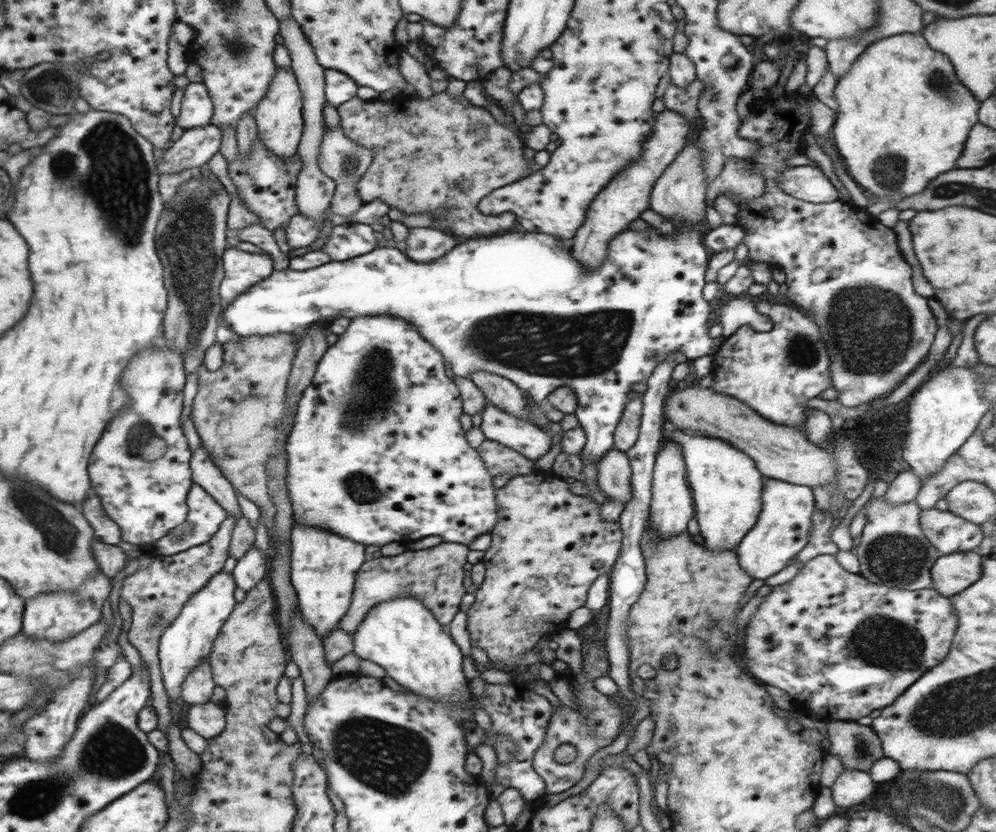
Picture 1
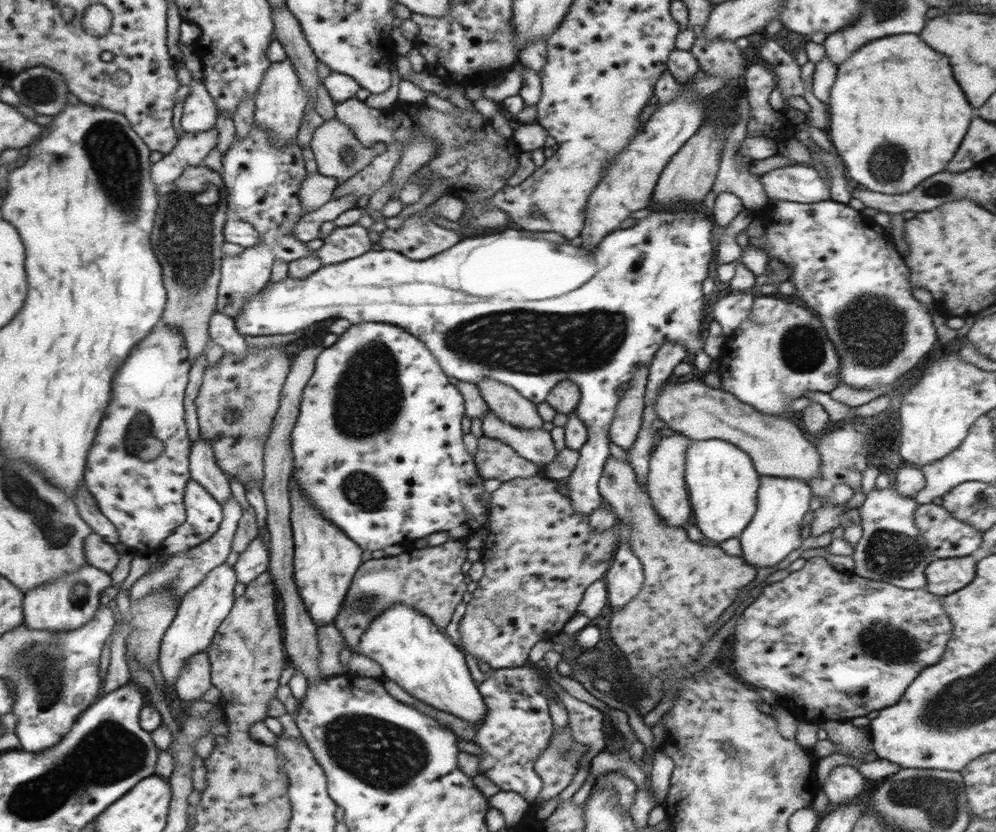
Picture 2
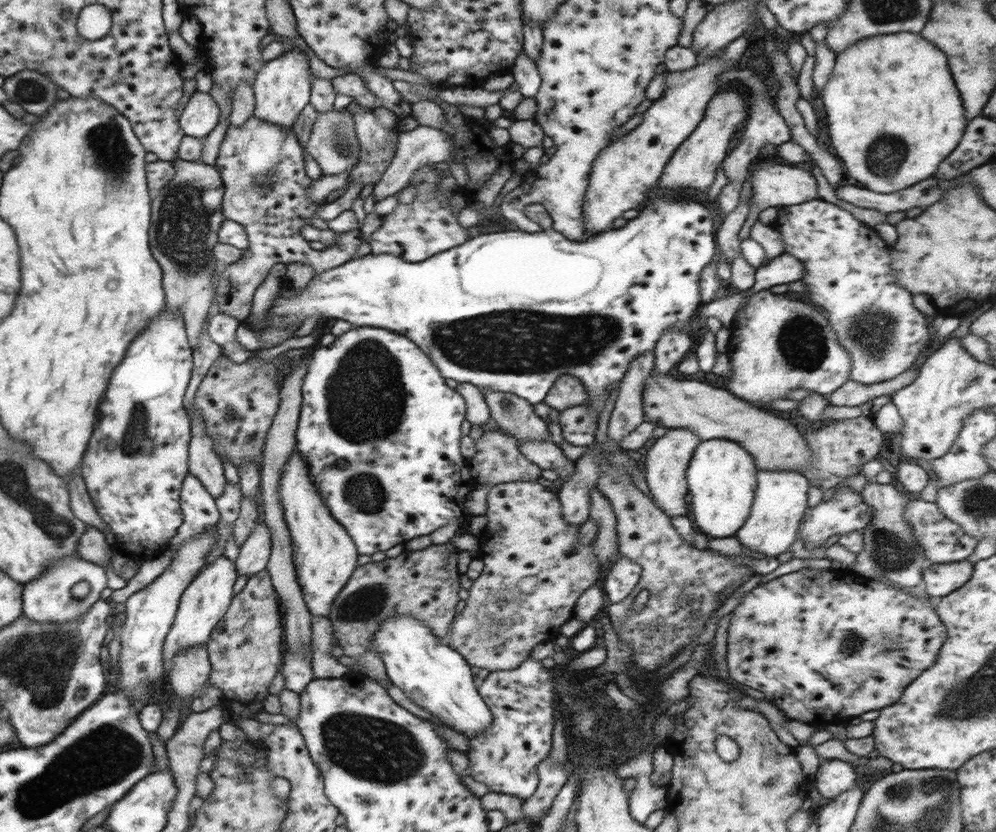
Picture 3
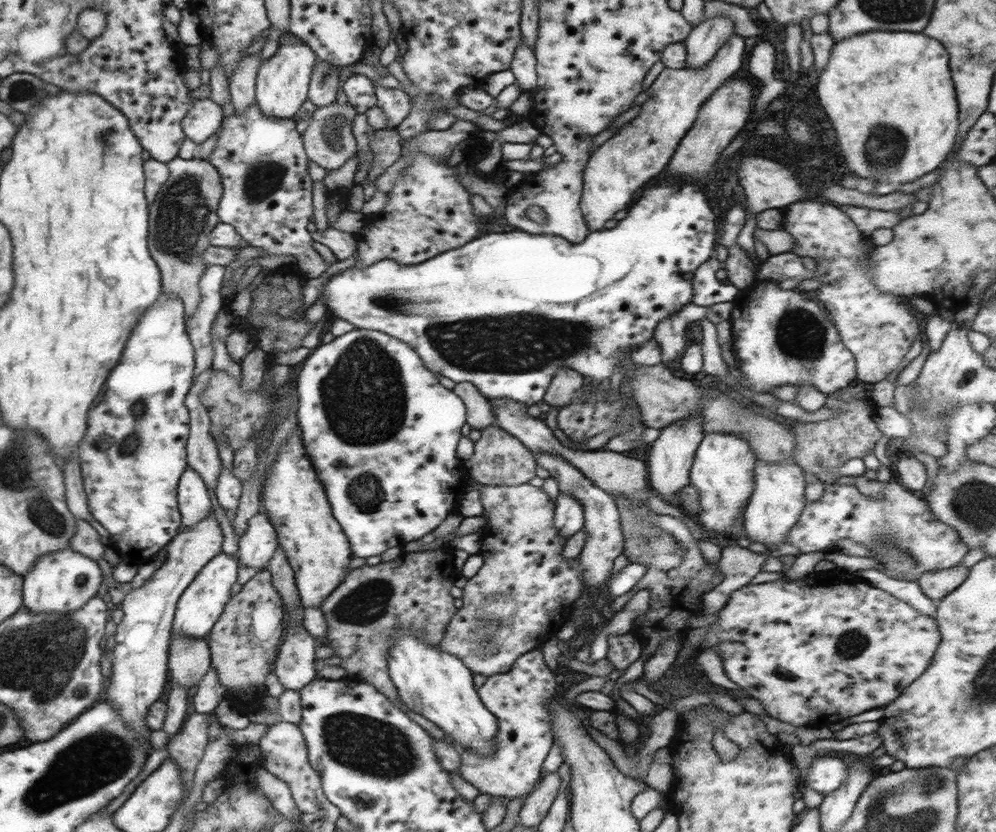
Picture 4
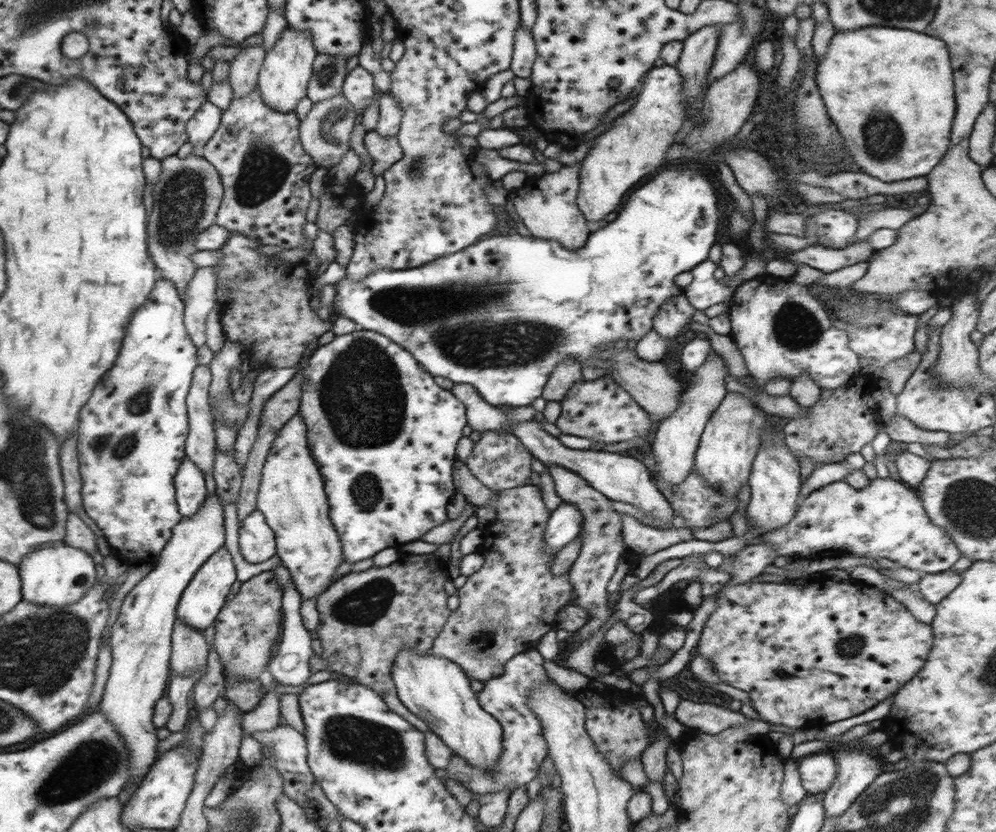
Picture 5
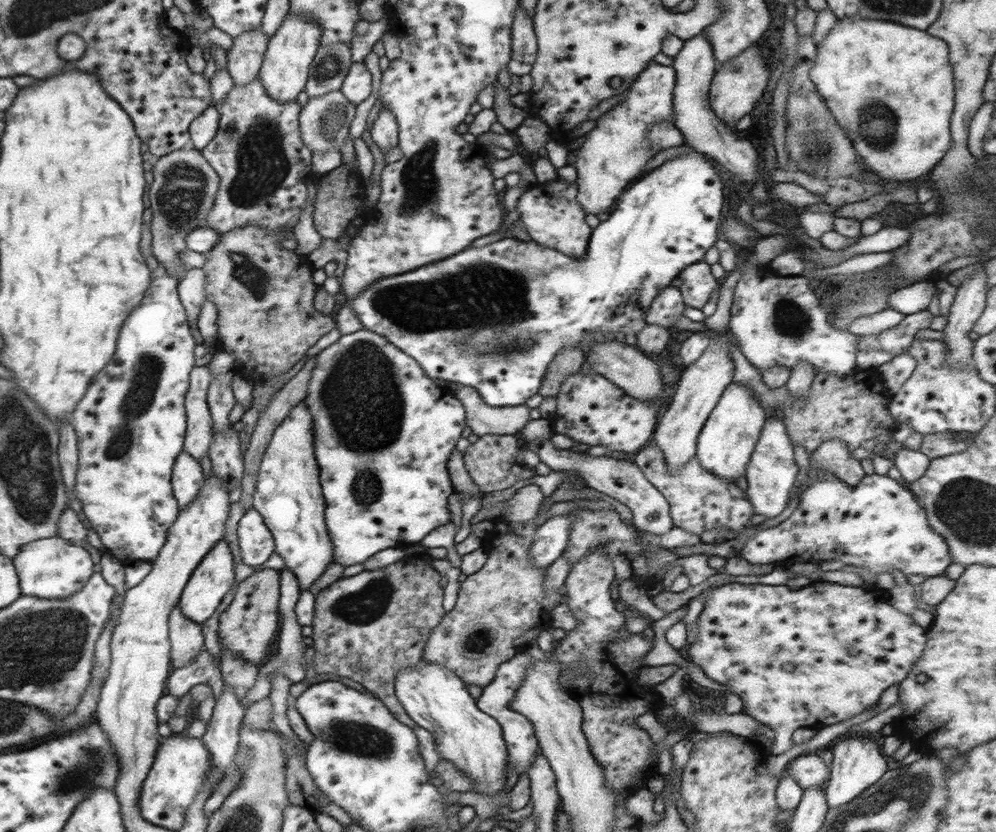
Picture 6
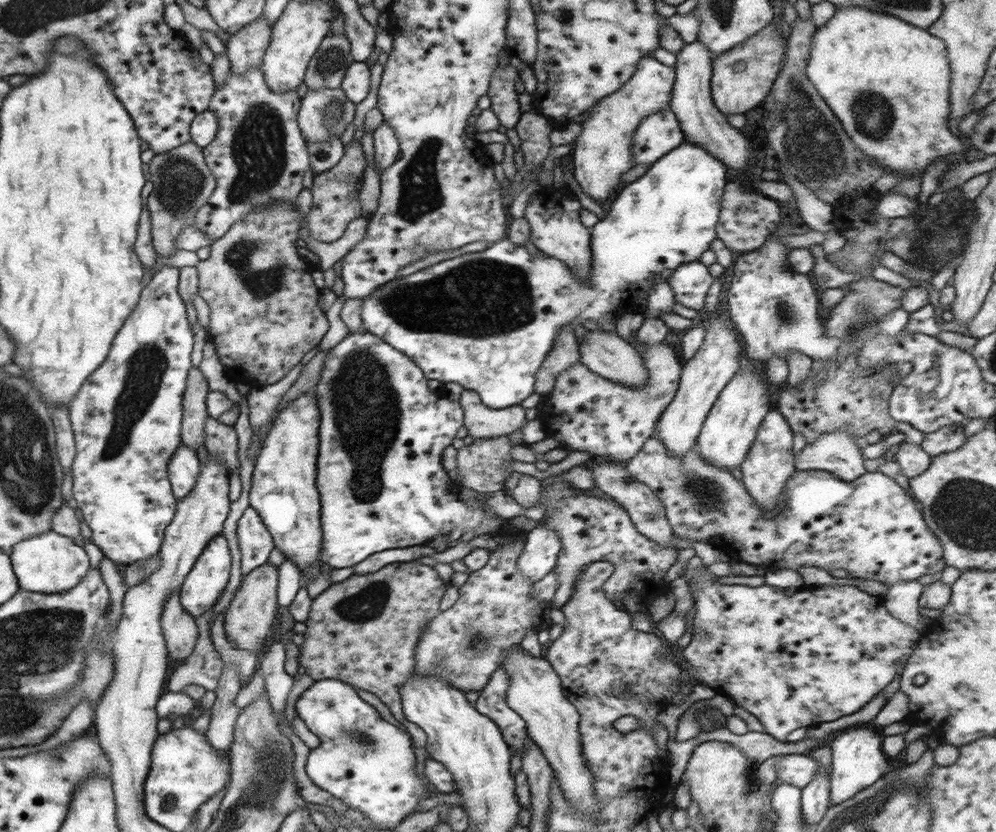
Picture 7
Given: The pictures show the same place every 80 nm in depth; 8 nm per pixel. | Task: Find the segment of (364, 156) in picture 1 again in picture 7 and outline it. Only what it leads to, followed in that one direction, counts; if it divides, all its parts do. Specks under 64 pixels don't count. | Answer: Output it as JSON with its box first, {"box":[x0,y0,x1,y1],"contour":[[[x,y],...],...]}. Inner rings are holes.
{"box":[297,87,356,142],"contour":[[[341,87],[307,91],[297,114],[306,142],[340,138],[345,126],[352,123],[356,105]]]}

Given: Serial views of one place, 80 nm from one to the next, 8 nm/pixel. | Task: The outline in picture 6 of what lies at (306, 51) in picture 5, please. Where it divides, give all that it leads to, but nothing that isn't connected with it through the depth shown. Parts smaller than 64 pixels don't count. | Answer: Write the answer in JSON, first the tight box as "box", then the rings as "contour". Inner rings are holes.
{"box":[259,10,321,103],"contour":[[[289,10],[282,24],[269,38],[263,63],[259,70],[259,79],[264,85],[269,97],[279,100],[279,103],[296,101],[309,77],[309,68],[321,44],[321,26],[316,19],[308,15],[295,15]]]}

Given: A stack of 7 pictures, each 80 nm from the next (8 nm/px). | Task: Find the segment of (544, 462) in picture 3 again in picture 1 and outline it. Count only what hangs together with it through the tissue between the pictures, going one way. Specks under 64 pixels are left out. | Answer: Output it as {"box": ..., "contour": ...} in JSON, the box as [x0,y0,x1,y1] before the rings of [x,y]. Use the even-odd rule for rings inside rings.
{"box":[481,403,554,461],"contour":[[[487,403],[481,413],[481,429],[488,440],[503,444],[530,460],[537,461],[554,445],[554,434],[493,404]]]}

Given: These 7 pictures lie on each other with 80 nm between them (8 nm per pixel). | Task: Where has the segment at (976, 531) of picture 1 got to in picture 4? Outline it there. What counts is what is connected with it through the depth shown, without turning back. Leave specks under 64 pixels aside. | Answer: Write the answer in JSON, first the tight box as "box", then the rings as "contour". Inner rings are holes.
{"box":[786,481,969,571],"contour":[[[891,481],[883,482],[883,497],[879,499],[864,496],[854,485],[838,485],[835,482],[826,484],[824,493],[818,500],[805,502],[798,522],[786,535],[786,543],[798,548],[804,554],[820,552],[826,548],[834,549],[838,542],[844,539],[860,543],[868,549],[878,547],[880,543],[892,543],[896,547],[903,548],[915,560],[920,571],[935,571],[956,566],[969,552],[968,545],[960,539],[957,530],[938,520],[921,495]]]}

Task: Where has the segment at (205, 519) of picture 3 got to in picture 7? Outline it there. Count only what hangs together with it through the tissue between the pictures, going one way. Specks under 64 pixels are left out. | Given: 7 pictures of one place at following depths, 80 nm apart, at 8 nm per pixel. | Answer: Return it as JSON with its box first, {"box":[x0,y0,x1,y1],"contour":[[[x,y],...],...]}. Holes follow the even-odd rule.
{"box":[167,443,201,499],"contour":[[[182,443],[170,457],[167,471],[173,495],[183,499],[195,487],[201,462],[197,452]]]}

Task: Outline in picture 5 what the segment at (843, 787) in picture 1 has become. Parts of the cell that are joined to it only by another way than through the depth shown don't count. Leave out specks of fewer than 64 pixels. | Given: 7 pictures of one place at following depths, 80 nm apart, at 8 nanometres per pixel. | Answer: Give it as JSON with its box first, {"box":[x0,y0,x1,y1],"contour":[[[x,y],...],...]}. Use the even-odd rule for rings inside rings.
{"box":[798,753,838,795],"contour":[[[818,753],[802,757],[798,762],[800,781],[808,793],[816,795],[818,792],[826,792],[836,782],[838,765],[832,756]]]}

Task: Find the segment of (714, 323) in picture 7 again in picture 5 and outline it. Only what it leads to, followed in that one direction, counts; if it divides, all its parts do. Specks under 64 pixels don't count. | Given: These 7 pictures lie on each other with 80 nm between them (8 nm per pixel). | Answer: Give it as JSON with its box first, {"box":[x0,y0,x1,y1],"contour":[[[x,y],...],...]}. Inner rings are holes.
{"box":[651,352,729,484],"contour":[[[711,352],[686,380],[679,407],[667,419],[661,420],[654,427],[655,439],[651,450],[657,462],[657,473],[666,484],[684,482],[688,473],[694,468],[696,451],[706,423],[726,398],[727,390],[724,378],[728,373],[729,368],[726,361],[718,353]]]}

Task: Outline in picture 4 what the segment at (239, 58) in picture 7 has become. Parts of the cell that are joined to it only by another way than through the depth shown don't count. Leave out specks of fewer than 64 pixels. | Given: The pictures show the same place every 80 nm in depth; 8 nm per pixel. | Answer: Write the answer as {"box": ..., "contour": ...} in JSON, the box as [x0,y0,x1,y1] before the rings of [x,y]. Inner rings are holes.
{"box":[229,53,261,114],"contour":[[[260,53],[248,55],[229,78],[231,101],[238,114],[255,101],[256,77],[261,63]]]}

